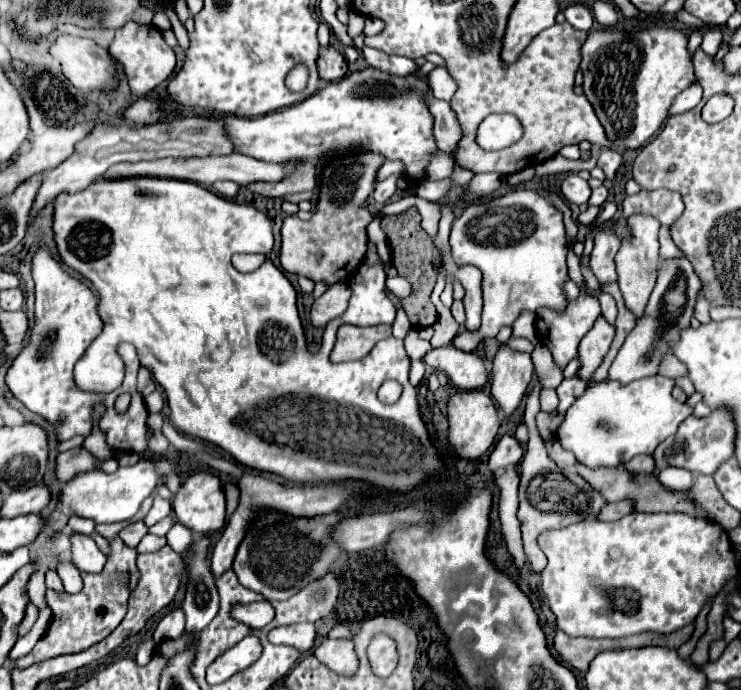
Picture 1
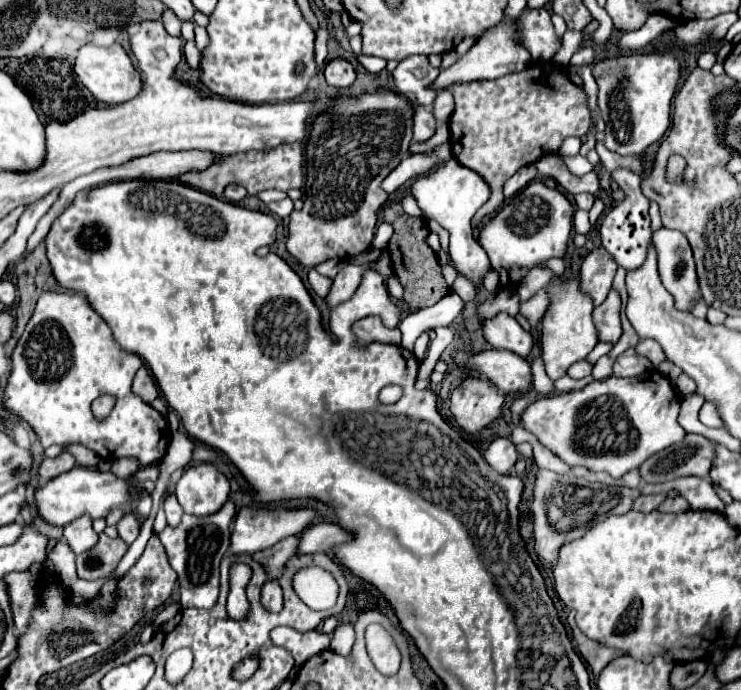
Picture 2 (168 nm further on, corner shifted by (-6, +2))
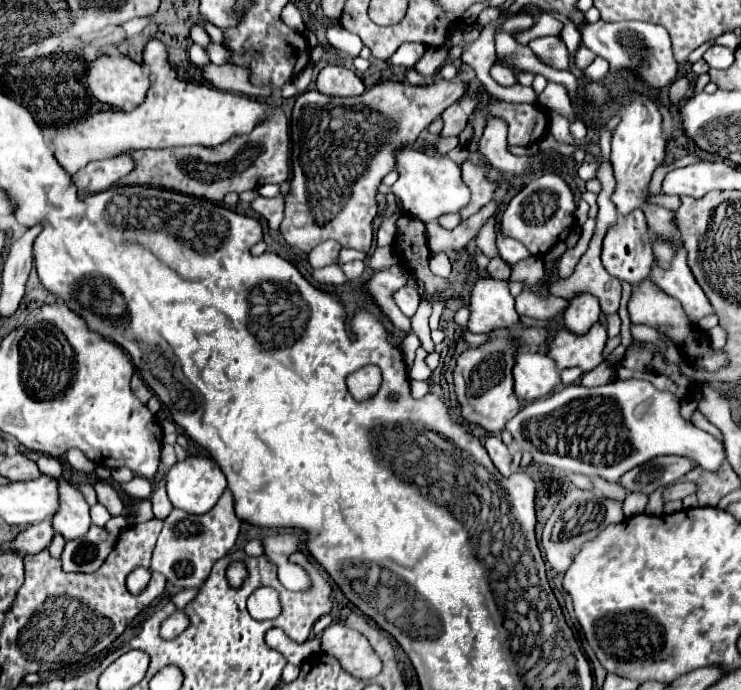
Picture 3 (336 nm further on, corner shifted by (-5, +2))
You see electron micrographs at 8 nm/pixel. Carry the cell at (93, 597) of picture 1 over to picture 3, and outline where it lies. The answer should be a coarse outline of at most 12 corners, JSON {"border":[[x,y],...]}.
{"border":[[93,526],[67,540],[63,572],[95,572],[115,546],[115,536]]}

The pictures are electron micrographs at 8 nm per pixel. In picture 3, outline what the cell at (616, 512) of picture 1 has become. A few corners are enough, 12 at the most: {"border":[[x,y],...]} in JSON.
{"border":[[675,482],[665,488],[665,500],[683,500],[697,492],[693,482]]}

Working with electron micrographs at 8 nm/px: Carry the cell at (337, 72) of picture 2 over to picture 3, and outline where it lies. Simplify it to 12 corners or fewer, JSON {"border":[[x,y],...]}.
{"border":[[325,66],[315,86],[325,96],[359,96],[363,80],[345,66]]}

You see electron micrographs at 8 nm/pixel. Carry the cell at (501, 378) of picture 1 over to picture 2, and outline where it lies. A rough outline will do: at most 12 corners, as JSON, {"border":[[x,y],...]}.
{"border":[[498,314],[484,322],[494,348],[530,356],[532,336],[516,318]]}

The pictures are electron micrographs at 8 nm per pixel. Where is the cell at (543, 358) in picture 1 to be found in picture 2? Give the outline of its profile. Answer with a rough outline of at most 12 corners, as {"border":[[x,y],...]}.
{"border":[[580,360],[568,368],[570,378],[592,372],[592,364]]}

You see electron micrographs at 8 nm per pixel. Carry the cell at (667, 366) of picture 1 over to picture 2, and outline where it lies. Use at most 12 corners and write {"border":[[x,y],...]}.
{"border":[[640,340],[636,352],[646,356],[654,368],[666,360],[656,340]]}

